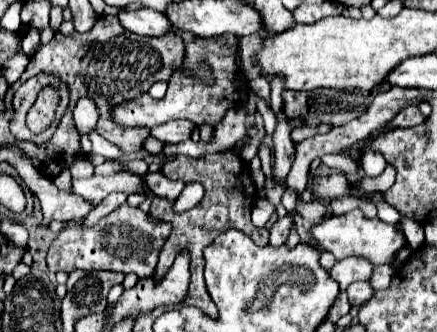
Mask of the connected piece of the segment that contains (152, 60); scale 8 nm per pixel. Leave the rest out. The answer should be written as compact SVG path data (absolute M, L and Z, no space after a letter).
M101 16L91 32L79 34L71 32L63 36L61 32L49 44L41 44L39 50L31 56L31 62L21 76L19 84L29 80L35 74L51 74L57 76L67 88L73 98L87 96L95 100L99 110L99 122L95 132L101 134L111 144L119 146L127 156L133 160L144 159L143 142L150 136L150 129L145 127L119 128L111 122L109 110L123 100L137 98L139 94L147 92L155 82L169 82L176 70L183 66L185 44L175 34L165 34L163 38L143 38L125 30L117 16Z

